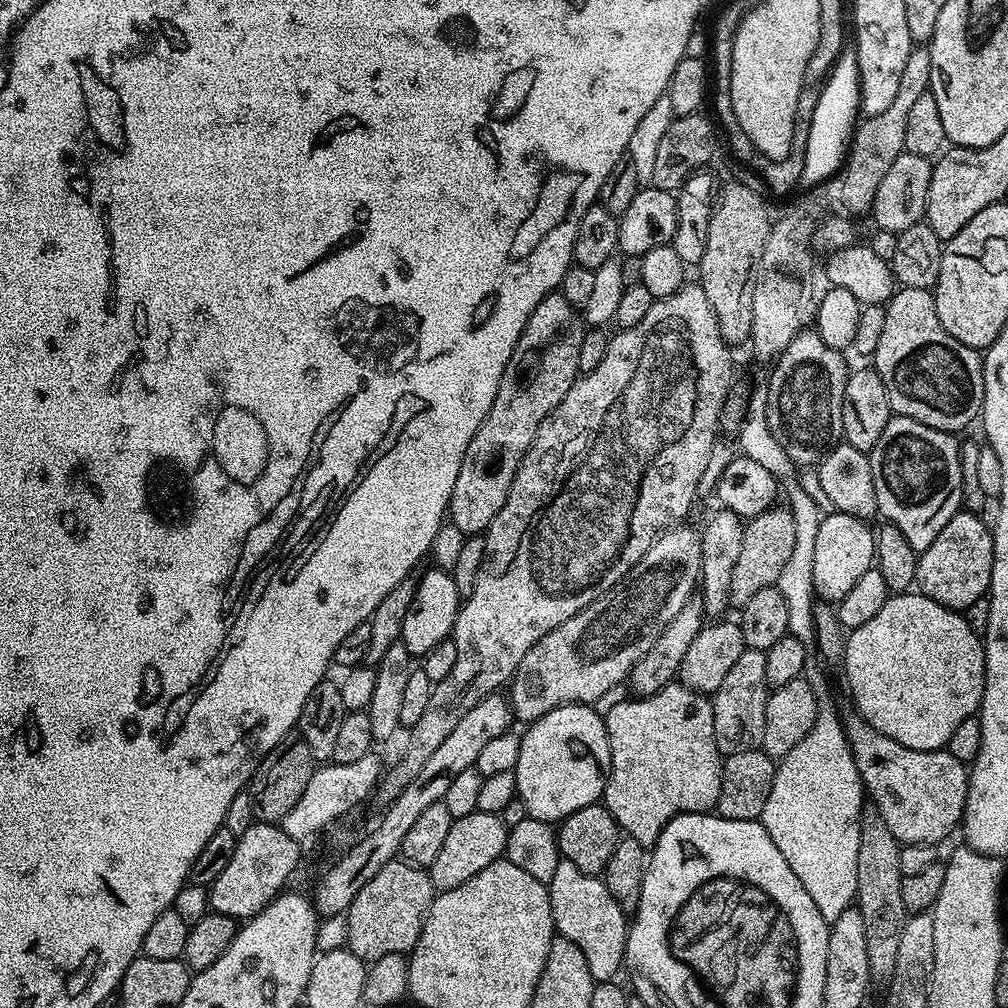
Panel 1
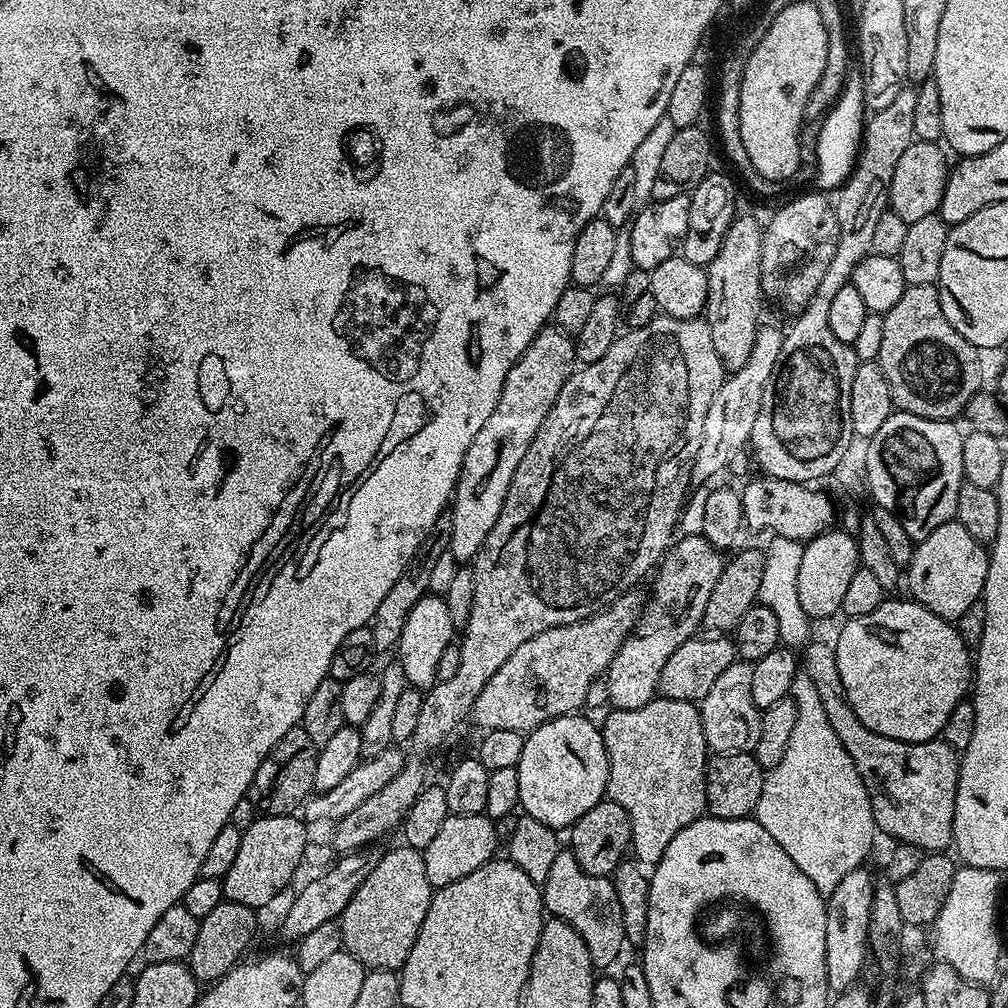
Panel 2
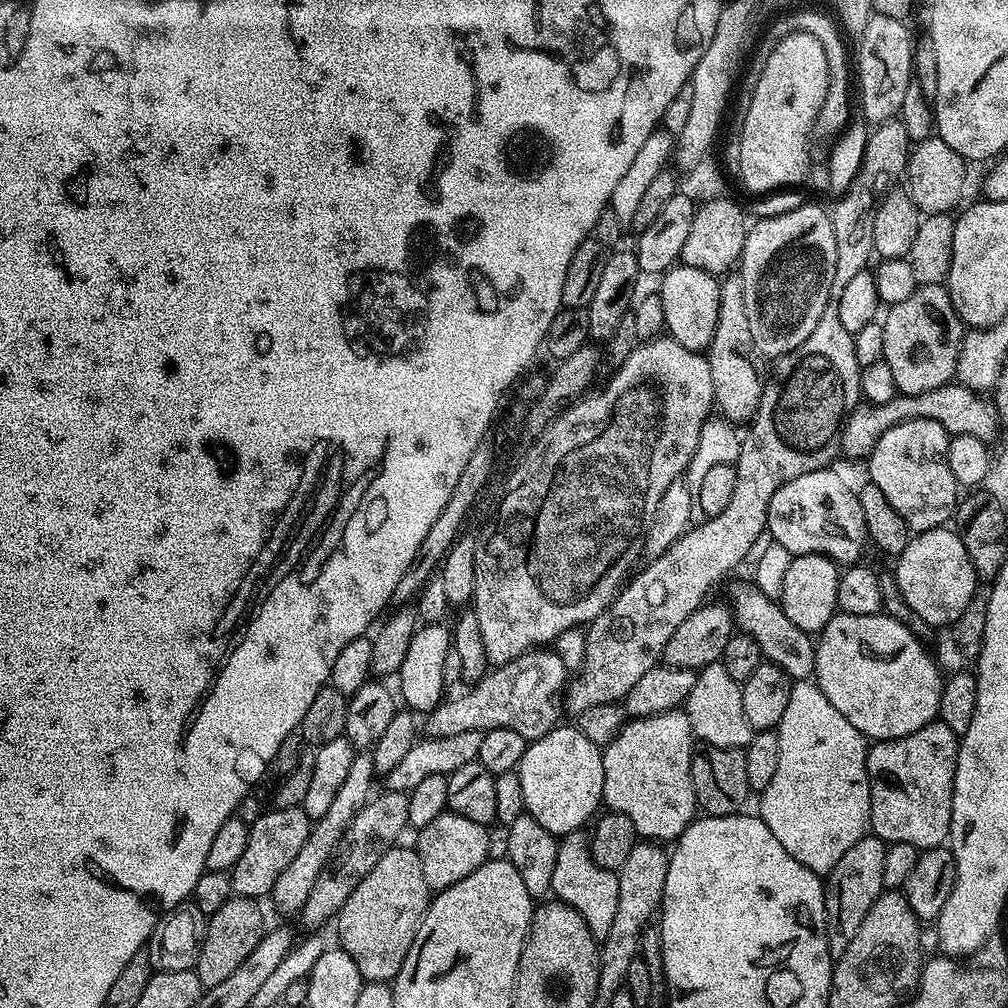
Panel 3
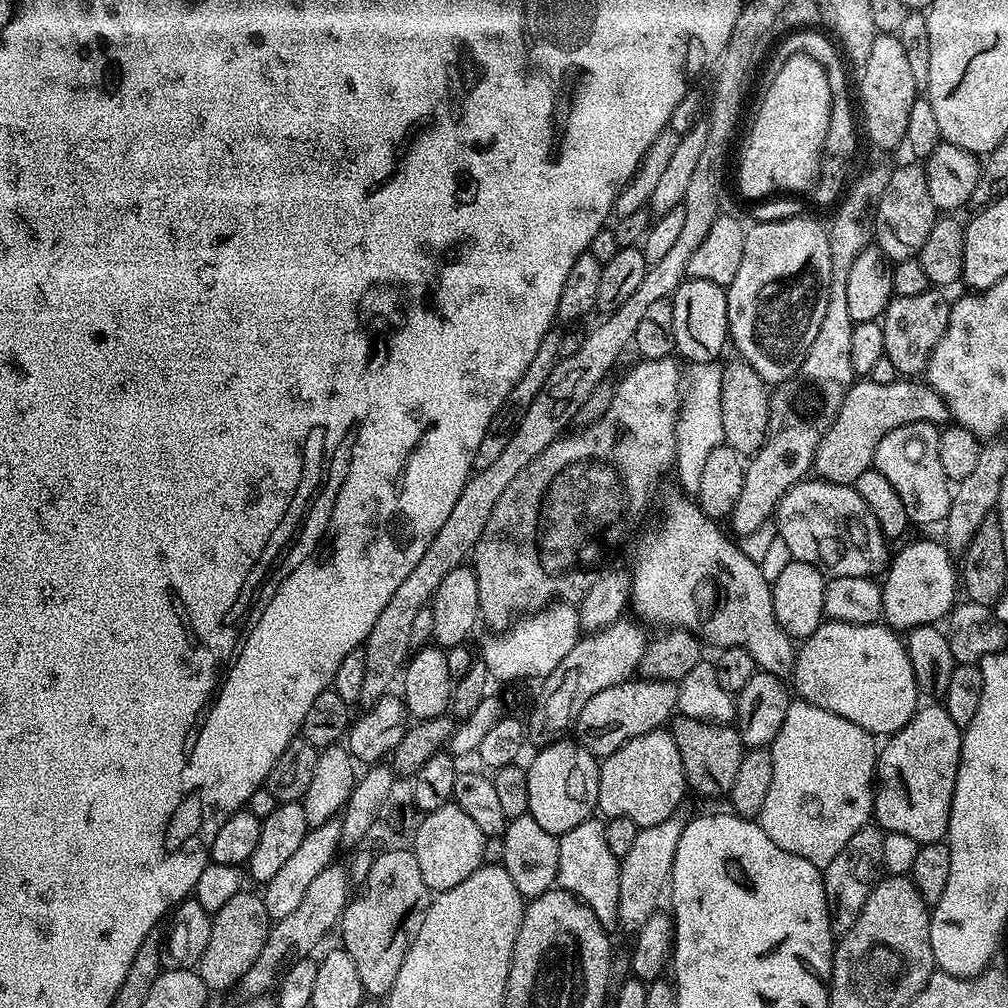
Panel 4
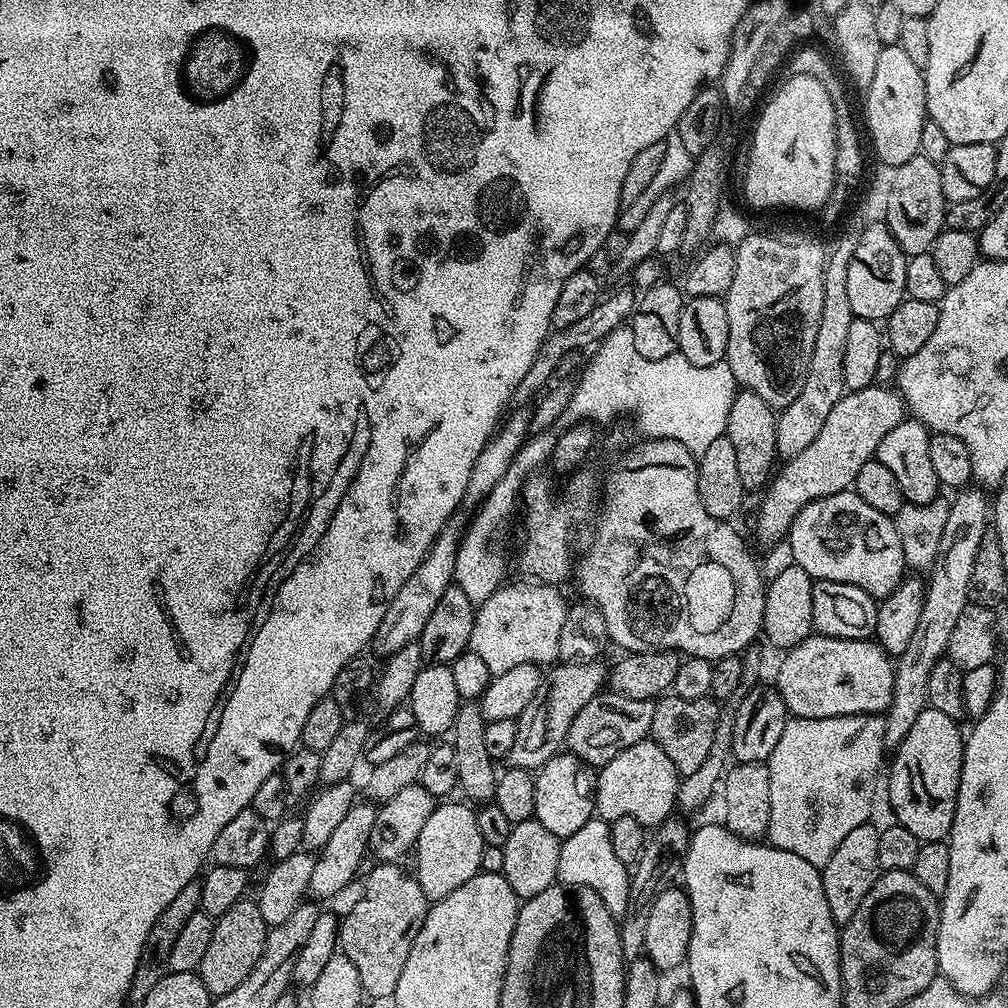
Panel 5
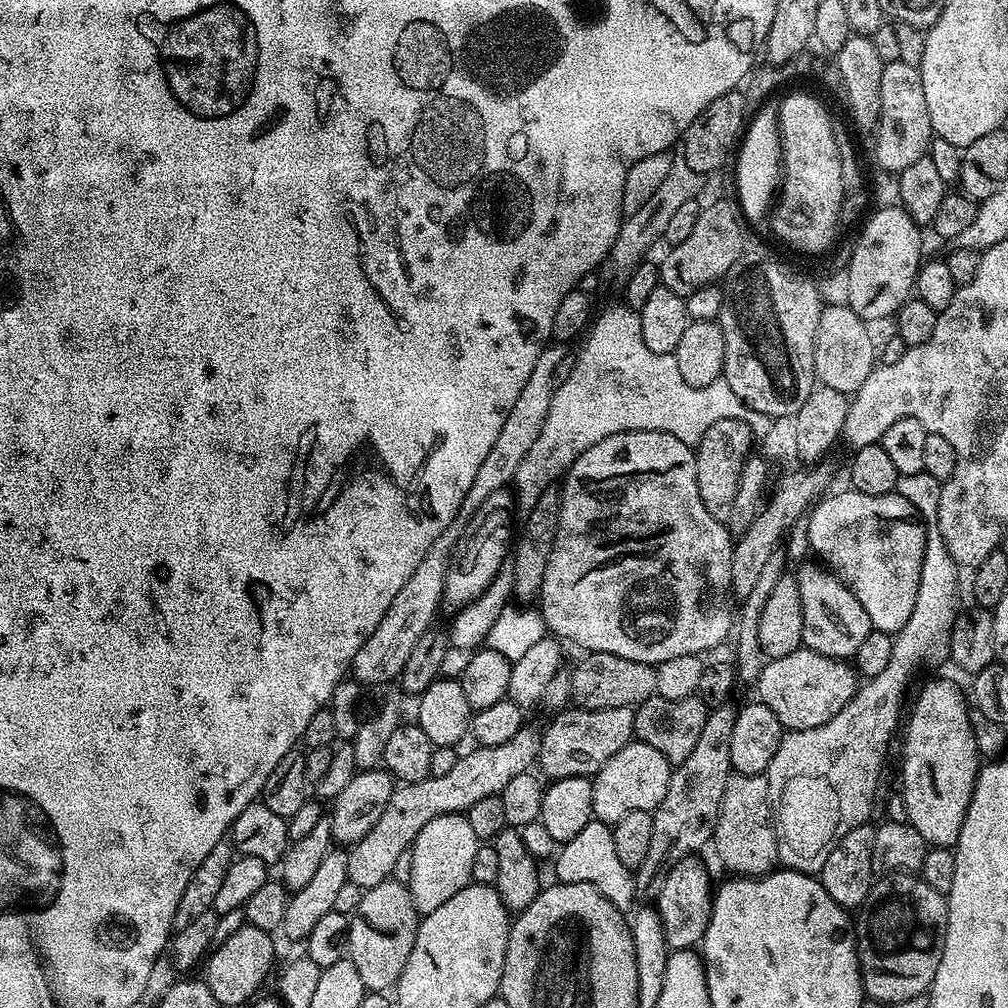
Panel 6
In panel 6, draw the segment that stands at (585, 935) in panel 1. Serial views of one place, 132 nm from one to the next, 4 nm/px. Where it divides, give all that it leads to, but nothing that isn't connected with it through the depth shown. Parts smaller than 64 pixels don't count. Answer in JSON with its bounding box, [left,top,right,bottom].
[554,818,638,914]

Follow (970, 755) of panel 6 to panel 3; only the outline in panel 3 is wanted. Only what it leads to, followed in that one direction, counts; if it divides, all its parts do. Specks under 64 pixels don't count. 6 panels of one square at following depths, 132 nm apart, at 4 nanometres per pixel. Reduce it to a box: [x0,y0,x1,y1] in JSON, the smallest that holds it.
[868,722,960,849]

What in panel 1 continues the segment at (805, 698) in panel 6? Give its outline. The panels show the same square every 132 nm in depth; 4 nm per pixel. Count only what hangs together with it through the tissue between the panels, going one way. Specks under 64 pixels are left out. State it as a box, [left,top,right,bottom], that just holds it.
[843,590,986,752]

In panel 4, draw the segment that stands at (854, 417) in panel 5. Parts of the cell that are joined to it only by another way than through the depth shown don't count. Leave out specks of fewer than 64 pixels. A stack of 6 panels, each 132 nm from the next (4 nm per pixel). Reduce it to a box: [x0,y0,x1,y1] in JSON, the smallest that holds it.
[815,378,950,485]

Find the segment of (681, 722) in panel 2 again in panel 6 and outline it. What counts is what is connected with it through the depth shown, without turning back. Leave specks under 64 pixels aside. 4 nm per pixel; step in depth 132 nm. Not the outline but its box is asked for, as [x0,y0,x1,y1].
[591,742,673,826]

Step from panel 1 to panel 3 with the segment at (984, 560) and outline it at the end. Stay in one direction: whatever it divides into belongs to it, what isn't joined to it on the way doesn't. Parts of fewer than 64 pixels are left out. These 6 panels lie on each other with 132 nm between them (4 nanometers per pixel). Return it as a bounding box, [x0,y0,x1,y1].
[894,526,978,626]

